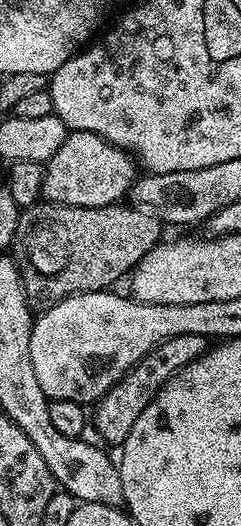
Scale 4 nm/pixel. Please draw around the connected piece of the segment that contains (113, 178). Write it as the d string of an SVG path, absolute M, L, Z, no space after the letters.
M75 129L67 132L58 150L44 162L46 174L42 177L42 193L47 202L55 205L104 207L117 202L118 196L131 188L130 160L127 154L107 144L94 133Z

